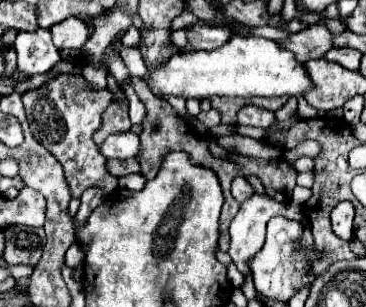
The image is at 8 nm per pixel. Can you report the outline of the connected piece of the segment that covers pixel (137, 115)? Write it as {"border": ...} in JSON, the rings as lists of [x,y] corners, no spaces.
{"border":[[[130,79],[126,81],[124,93],[126,93],[128,105],[130,105],[130,121],[136,121],[136,123],[140,123],[140,121],[146,117],[146,107],[144,107],[144,103],[138,99],[138,95],[134,93],[134,87],[132,87]]]}

